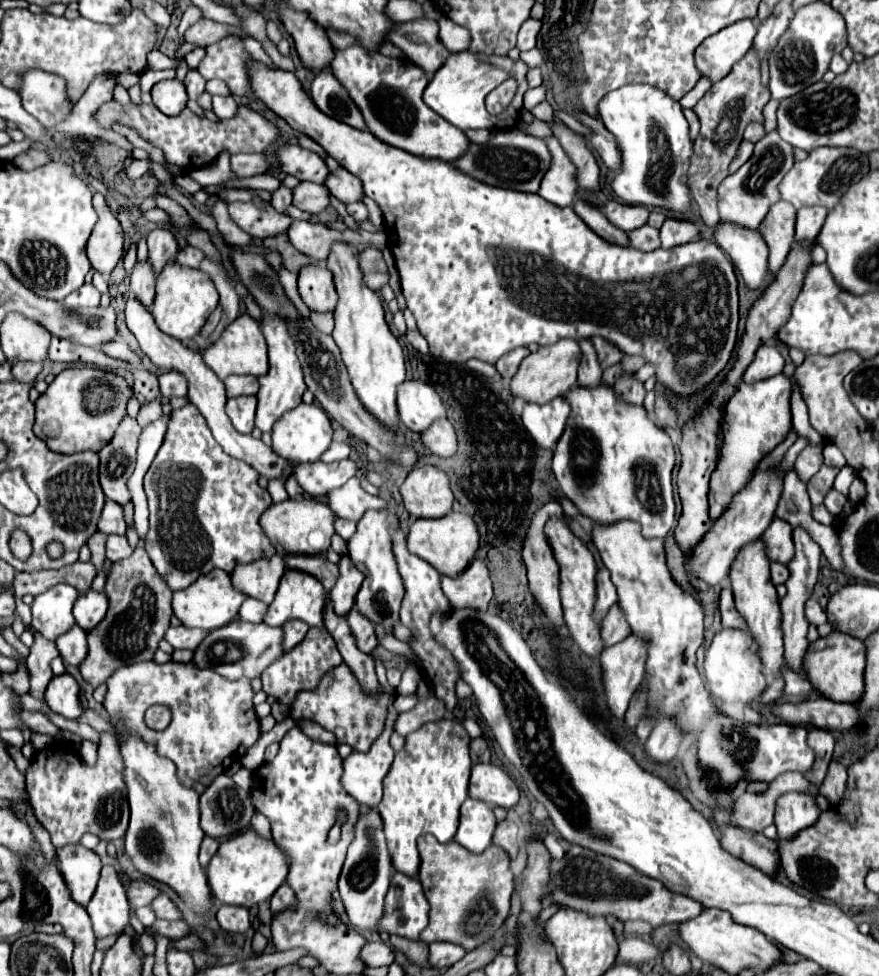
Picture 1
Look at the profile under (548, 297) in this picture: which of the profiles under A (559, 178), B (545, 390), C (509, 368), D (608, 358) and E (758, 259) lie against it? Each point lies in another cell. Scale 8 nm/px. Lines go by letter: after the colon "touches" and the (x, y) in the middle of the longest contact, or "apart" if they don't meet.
A: touches (552, 202)
B: touches (558, 340)
C: touches (509, 351)
D: touches (610, 343)
E: touches (728, 257)

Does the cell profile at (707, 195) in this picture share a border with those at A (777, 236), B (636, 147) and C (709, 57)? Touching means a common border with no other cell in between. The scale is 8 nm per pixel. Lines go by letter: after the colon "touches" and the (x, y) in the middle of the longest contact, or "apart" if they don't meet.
A: apart
B: touches (689, 173)
C: touches (732, 66)

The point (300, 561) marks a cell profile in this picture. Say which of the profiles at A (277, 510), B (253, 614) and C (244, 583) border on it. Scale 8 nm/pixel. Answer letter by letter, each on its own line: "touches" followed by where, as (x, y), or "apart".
A: touches (302, 554)
B: apart
C: touches (283, 561)

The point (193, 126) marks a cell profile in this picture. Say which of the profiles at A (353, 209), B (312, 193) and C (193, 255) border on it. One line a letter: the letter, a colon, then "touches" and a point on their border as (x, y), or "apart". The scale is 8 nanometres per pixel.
A: apart
B: apart
C: apart

